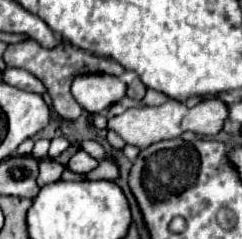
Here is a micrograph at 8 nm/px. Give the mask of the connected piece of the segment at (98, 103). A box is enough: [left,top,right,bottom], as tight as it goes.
[71,73,125,113]

